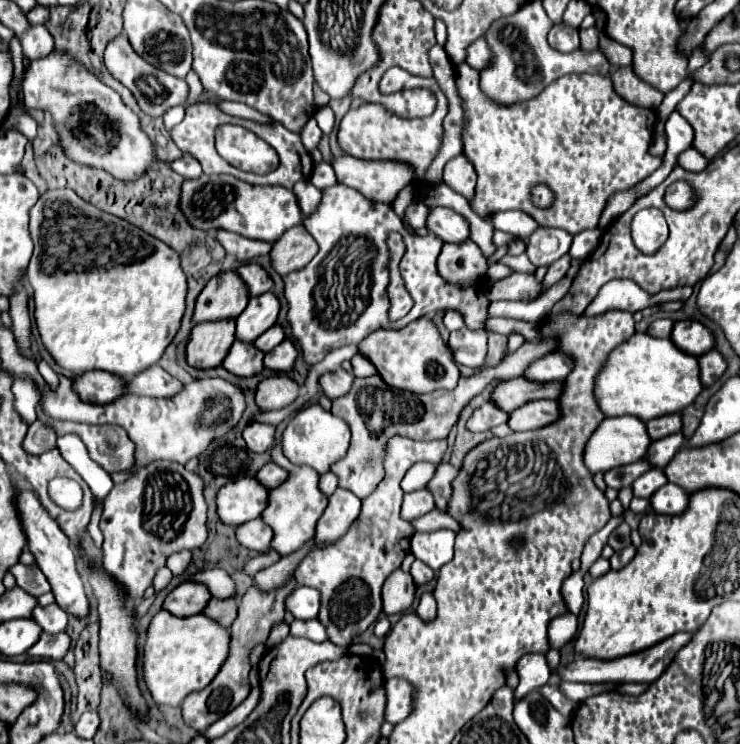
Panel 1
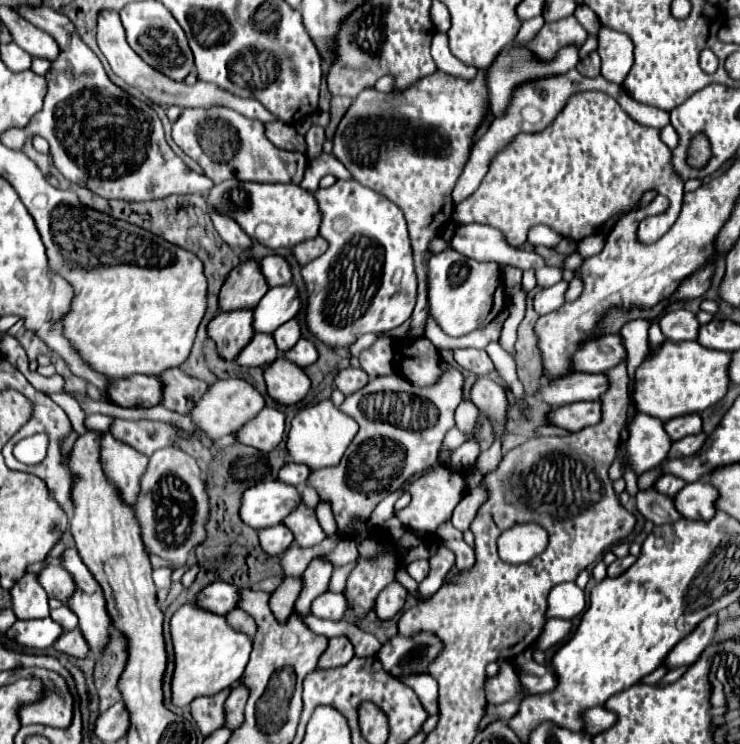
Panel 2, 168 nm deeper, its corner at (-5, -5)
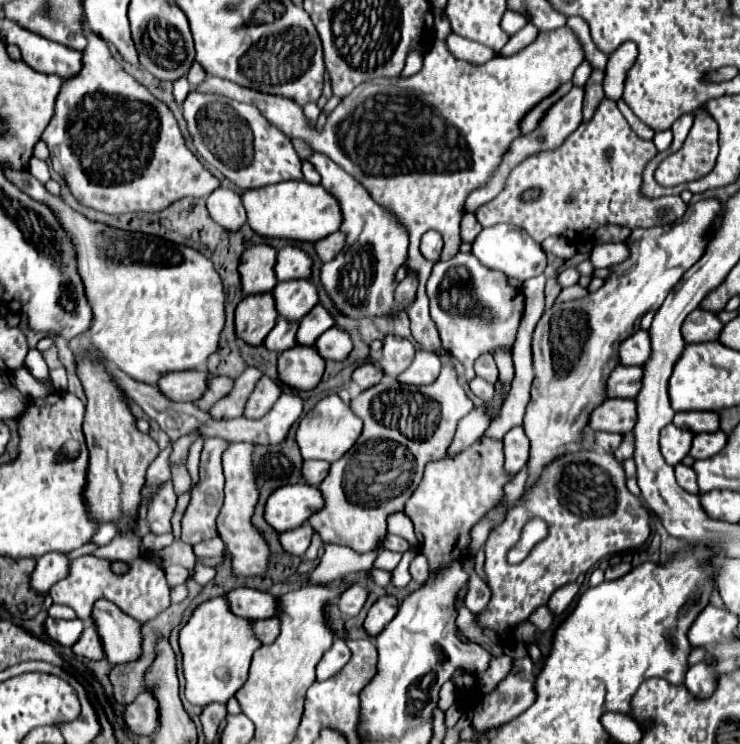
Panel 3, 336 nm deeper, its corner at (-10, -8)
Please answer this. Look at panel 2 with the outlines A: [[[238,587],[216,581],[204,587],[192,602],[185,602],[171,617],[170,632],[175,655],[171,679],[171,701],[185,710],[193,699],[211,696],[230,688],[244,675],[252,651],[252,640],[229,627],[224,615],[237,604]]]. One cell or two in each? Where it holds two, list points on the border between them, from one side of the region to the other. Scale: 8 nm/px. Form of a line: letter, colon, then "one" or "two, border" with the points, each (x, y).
A: two, border (193, 601), (202, 609), (223, 616)

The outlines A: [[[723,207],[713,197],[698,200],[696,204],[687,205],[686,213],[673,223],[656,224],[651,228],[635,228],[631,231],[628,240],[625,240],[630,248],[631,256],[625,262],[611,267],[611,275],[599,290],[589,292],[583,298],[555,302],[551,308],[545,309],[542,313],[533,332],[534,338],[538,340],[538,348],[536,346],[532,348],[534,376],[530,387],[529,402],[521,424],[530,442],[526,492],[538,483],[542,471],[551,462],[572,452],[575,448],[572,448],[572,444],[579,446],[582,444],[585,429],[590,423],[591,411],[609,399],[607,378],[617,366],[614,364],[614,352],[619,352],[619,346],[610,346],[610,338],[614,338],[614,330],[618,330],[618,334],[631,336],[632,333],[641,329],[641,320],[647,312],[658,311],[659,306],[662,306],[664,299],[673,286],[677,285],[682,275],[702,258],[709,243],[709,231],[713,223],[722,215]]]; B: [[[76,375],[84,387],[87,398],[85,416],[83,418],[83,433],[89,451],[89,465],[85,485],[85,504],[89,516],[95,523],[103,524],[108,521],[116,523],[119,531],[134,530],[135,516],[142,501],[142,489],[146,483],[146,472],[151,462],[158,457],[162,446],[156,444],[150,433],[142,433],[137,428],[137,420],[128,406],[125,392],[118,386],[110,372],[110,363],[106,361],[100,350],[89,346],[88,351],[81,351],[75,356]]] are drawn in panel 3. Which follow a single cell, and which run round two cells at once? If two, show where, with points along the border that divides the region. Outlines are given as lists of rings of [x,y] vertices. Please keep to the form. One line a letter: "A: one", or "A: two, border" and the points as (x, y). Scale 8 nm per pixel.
A: one
B: one

